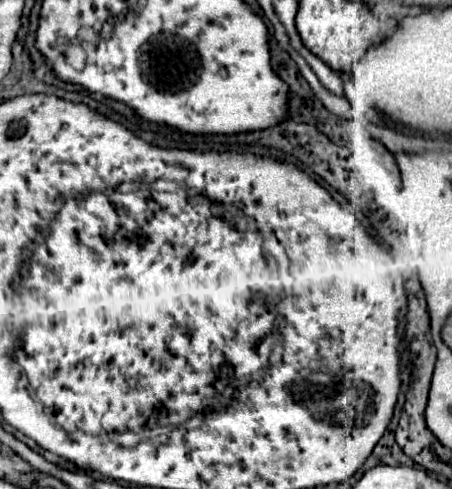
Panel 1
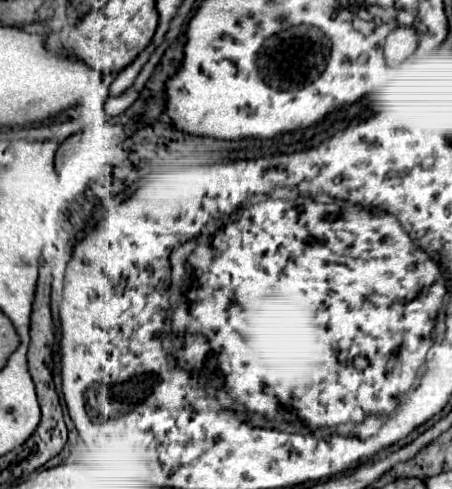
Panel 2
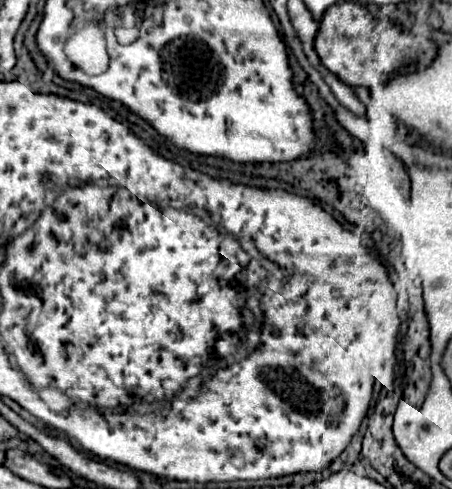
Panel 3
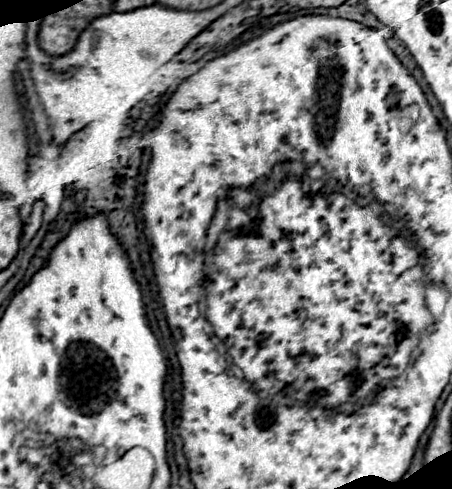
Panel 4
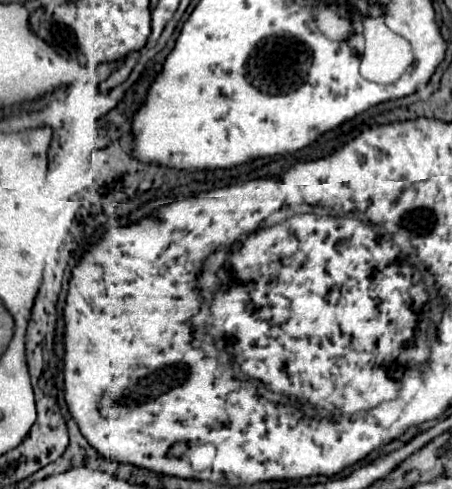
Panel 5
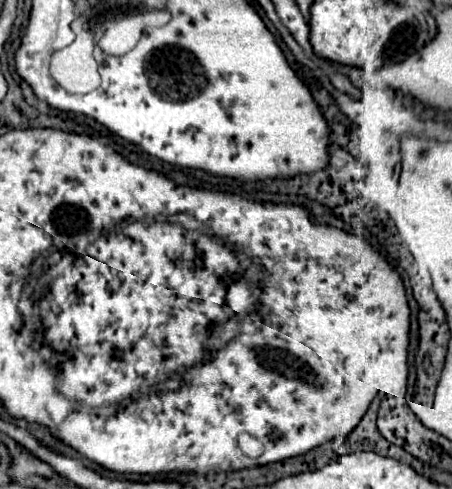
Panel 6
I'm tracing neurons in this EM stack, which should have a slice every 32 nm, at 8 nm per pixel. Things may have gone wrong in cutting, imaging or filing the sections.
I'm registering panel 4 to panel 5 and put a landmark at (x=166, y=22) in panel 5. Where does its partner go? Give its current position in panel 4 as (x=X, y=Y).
(x=4, y=283)

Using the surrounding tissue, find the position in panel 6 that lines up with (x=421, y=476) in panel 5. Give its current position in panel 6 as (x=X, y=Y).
(x=21, y=479)

